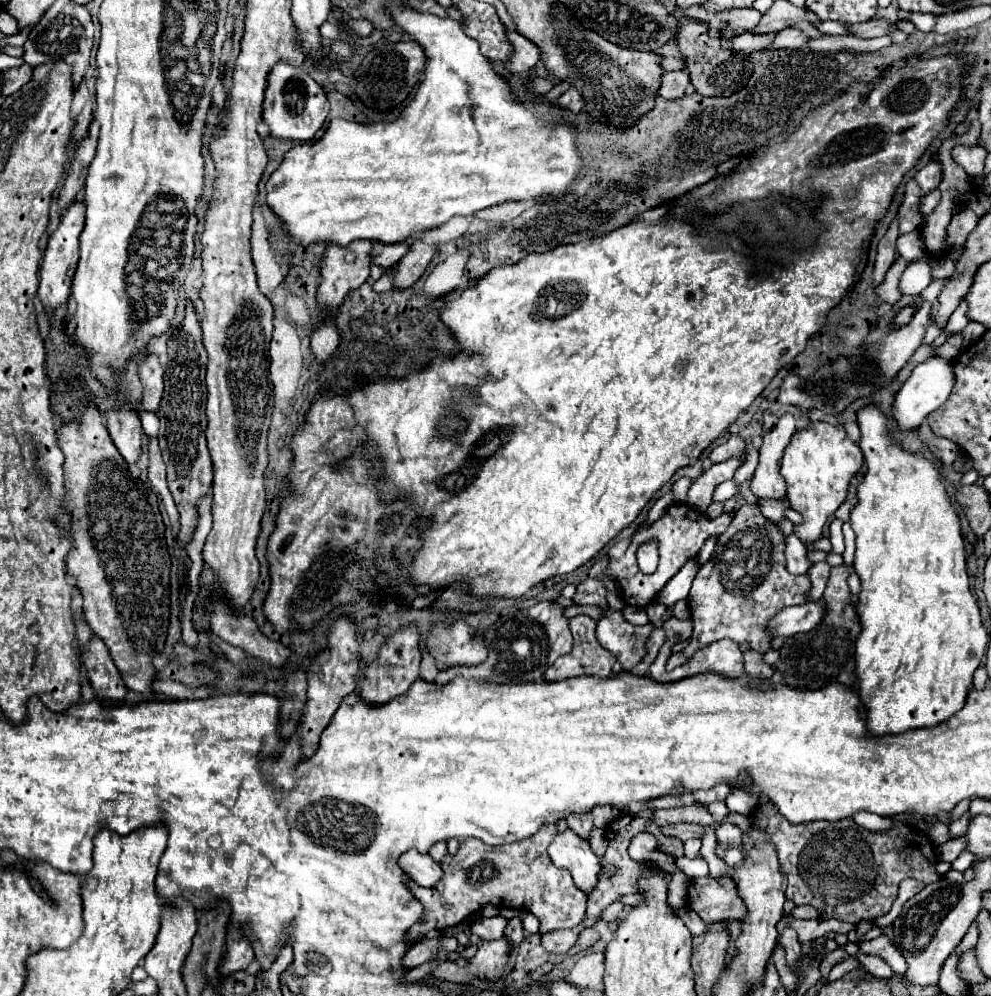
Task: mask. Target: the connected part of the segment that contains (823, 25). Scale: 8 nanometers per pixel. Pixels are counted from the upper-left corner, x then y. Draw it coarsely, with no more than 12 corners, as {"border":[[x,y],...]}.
{"border":[[835,21],[813,23],[815,29],[829,35],[849,35],[845,23]]}

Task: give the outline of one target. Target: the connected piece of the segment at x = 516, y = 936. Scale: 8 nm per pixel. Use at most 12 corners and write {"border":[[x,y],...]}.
{"border":[[521,917],[507,923],[505,935],[513,947],[523,939]]}

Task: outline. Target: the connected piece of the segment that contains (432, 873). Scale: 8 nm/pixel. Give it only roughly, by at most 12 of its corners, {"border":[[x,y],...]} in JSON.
{"border":[[419,851],[401,855],[399,867],[421,887],[443,877],[439,863]]}

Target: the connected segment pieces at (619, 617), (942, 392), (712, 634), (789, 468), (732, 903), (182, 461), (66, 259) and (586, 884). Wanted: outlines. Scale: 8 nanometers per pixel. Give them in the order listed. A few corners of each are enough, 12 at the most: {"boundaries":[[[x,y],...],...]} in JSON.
{"boundaries":[[[607,609],[597,621],[597,639],[623,669],[645,655],[649,623],[631,625]],[[949,359],[917,365],[893,403],[899,431],[915,431],[955,383]],[[759,505],[735,511],[687,597],[691,646],[765,653],[767,621],[807,603],[783,533]],[[819,421],[793,435],[781,475],[805,545],[847,499],[861,449]],[[693,879],[687,907],[705,923],[745,917],[733,879]],[[191,301],[157,411],[185,547],[211,491],[207,351]],[[77,199],[49,235],[39,269],[45,309],[67,305],[85,205]],[[563,827],[547,851],[585,893],[597,885],[599,857]]]}

